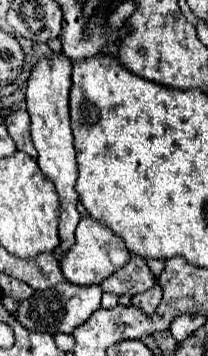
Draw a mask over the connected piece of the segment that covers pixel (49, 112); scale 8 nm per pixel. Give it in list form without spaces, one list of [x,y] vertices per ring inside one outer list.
[[[53,53],[49,57],[39,59],[39,63],[31,69],[31,75],[27,79],[27,93],[25,103],[27,111],[31,115],[31,139],[39,153],[37,163],[41,171],[47,175],[47,179],[53,181],[59,201],[61,201],[61,215],[59,215],[59,237],[61,243],[55,251],[55,257],[61,259],[63,253],[75,243],[75,227],[79,223],[77,213],[77,193],[75,193],[75,179],[77,179],[77,161],[75,161],[75,149],[73,149],[73,135],[69,127],[69,87],[71,87],[71,69],[73,63],[63,53]]]

